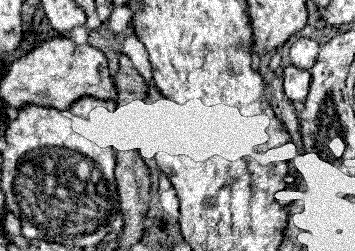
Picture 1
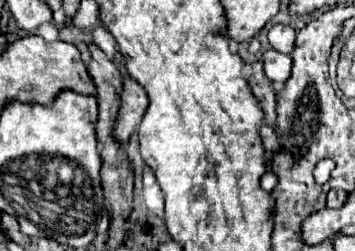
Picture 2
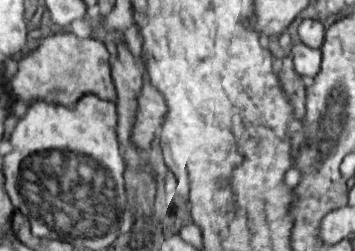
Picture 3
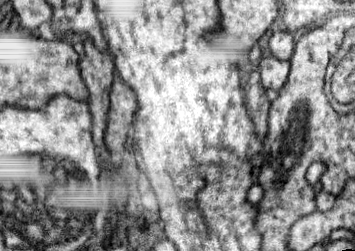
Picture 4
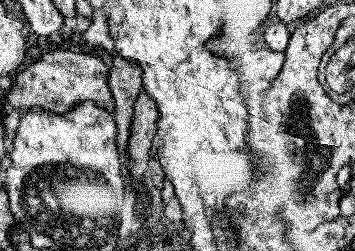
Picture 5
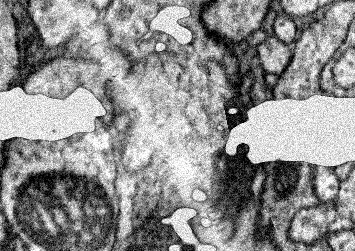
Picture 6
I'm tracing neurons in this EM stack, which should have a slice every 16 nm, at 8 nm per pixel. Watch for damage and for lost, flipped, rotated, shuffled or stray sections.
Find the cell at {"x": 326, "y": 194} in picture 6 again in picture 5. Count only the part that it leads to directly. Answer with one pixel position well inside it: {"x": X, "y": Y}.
{"x": 349, "y": 207}

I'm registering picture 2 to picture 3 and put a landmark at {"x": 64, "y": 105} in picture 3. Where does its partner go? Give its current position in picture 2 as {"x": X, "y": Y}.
{"x": 39, "y": 102}

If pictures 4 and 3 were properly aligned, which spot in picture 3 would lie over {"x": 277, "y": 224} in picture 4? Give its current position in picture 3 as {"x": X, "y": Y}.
{"x": 308, "y": 214}

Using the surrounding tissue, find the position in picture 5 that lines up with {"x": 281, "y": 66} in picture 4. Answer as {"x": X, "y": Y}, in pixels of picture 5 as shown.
{"x": 276, "y": 57}

